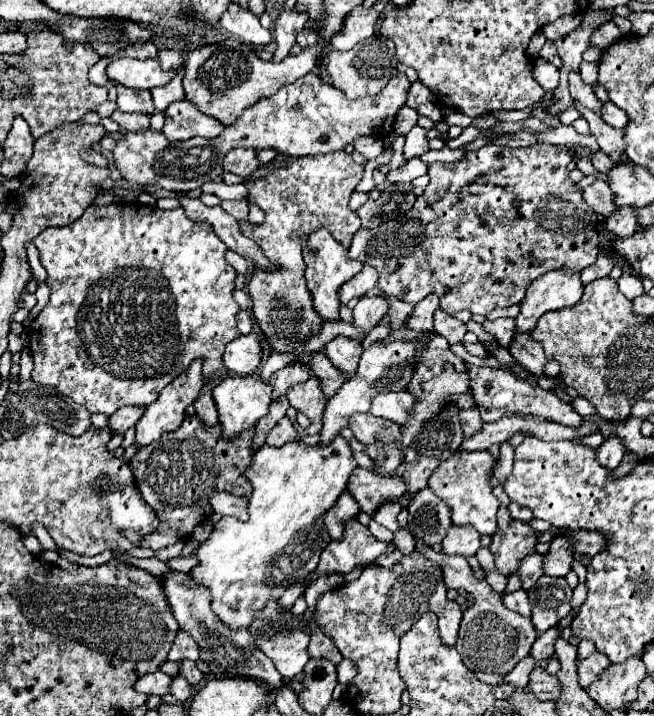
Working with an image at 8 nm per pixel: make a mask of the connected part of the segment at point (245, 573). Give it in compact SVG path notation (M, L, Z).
M336 436L326 446L308 446L300 440L286 442L280 448L264 444L254 454L254 462L246 470L246 478L254 486L248 506L250 518L246 522L240 522L236 518L220 518L210 538L198 546L198 552L194 556L200 558L200 564L192 568L194 580L212 590L214 614L222 618L222 622L226 622L232 630L248 628L254 620L256 610L264 608L266 600L280 598L288 586L296 584L298 580L306 578L310 572L316 570L320 562L320 550L324 550L330 542L330 536L326 534L324 514L336 504L338 496L346 490L348 478L358 466L352 454L354 452L350 448L350 442L342 436Z

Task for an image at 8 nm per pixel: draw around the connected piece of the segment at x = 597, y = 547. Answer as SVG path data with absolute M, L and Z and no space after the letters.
M576 530L570 534L570 538L578 538L578 554L576 560L582 562L584 566L590 564L590 560L602 552L606 548L606 540L598 534L598 532L590 532L590 530Z

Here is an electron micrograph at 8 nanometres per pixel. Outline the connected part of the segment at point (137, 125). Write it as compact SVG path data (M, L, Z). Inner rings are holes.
M114 110L110 116L122 130L132 130L132 132L142 132L150 128L150 116L146 114L126 114L120 110Z

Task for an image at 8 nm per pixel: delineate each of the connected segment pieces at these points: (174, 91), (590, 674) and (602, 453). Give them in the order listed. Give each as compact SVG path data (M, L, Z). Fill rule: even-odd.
M178 72L166 86L154 88L152 90L152 98L154 98L154 106L156 110L166 110L172 102L176 100L184 100L184 88L182 88L182 74Z
M592 652L588 658L580 660L576 658L576 666L578 666L578 682L580 686L588 688L590 682L594 682L594 678L598 678L598 674L610 664L610 660L606 658L606 654L600 652Z
M608 438L604 440L604 444L596 450L596 460L600 466L604 466L606 470L614 470L622 458L624 458L624 444L620 438Z

